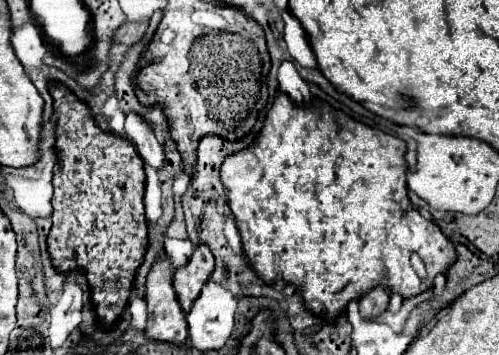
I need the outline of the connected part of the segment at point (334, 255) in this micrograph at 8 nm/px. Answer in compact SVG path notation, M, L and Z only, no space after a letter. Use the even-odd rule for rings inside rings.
M276 91L260 137L250 147L230 153L220 169L222 183L230 191L228 205L234 213L244 253L258 277L274 283L276 275L282 275L286 283L296 283L306 307L328 319L338 317L350 299L376 285L384 285L402 297L412 297L432 287L436 273L446 273L454 263L456 251L440 227L414 209L406 189L404 155L406 143L402 139L354 121L318 99L310 105L298 105L286 93ZM412 251L420 253L426 263L424 279L408 263Z

